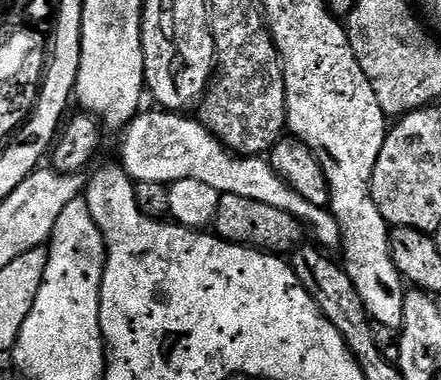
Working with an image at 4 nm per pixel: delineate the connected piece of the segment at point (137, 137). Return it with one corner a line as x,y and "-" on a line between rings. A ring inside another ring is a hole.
147,110
141,111
139,114
133,116
128,127
123,129
122,136
124,136
124,141
120,144
120,152
124,155
124,160
122,159
122,167
129,176
132,177
133,181
139,182
141,185
144,184
163,184
163,186
168,186
172,184
175,180
180,179
198,179
199,182
206,182
207,185
212,186
214,190
221,194
238,194
242,198
254,198
254,202
266,202
266,206
278,206
280,210
286,210
291,213
292,216
296,217
300,221
301,225
307,226
308,224
312,227
312,232
316,237
314,237
315,243
317,245
323,246
328,250
339,249
340,246
340,227
336,221
335,216
332,215
331,211
327,207
312,204
311,201
307,200
298,194
298,190
294,190
282,179
279,174
277,174
273,169
271,163
263,155
260,154
237,154
226,147
222,141
211,132
205,124
200,123
199,119
193,118
192,120
188,116
182,116
186,114
181,114
176,110
155,110
156,112
147,112

